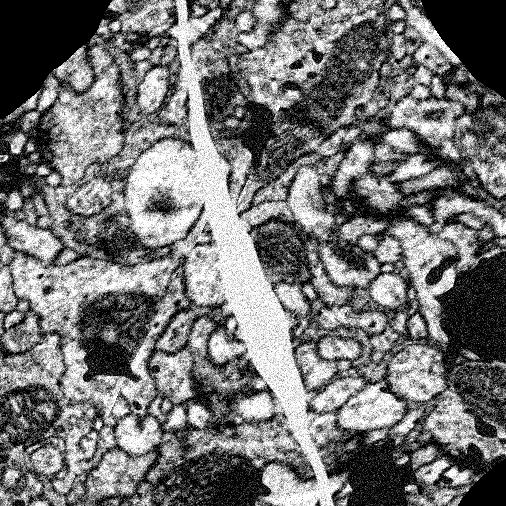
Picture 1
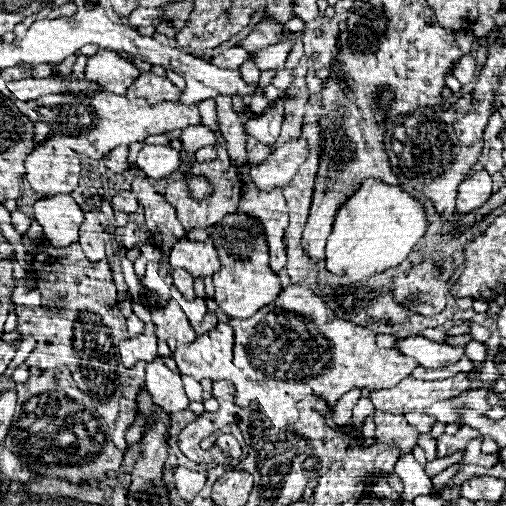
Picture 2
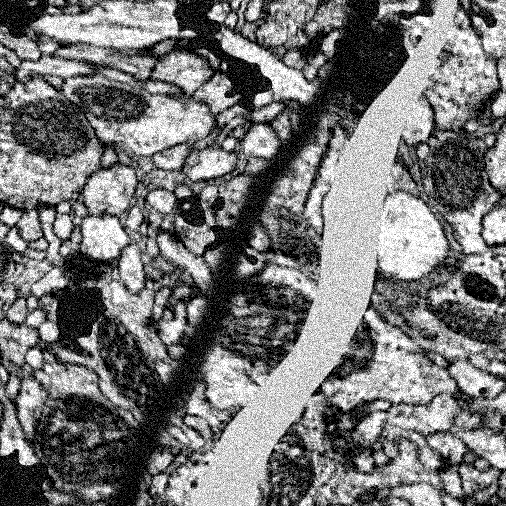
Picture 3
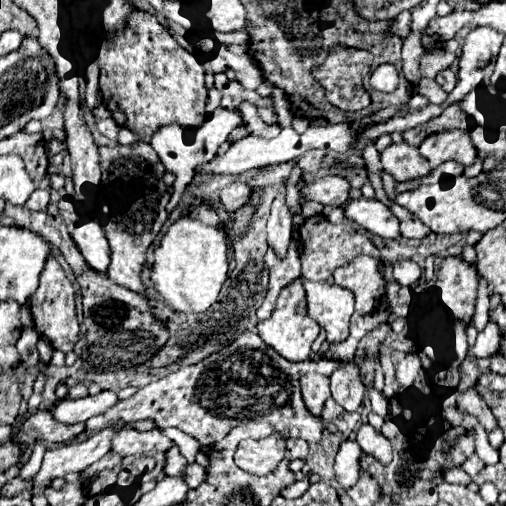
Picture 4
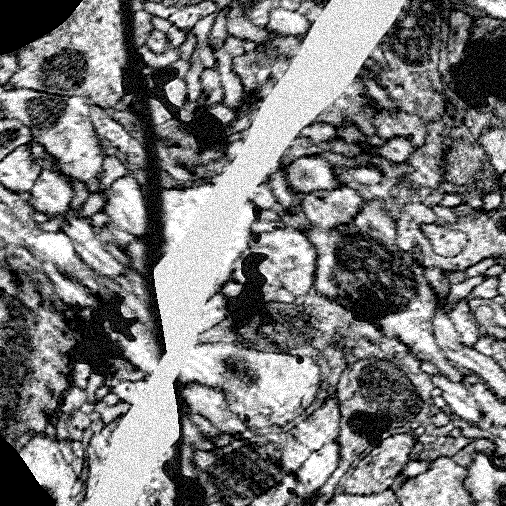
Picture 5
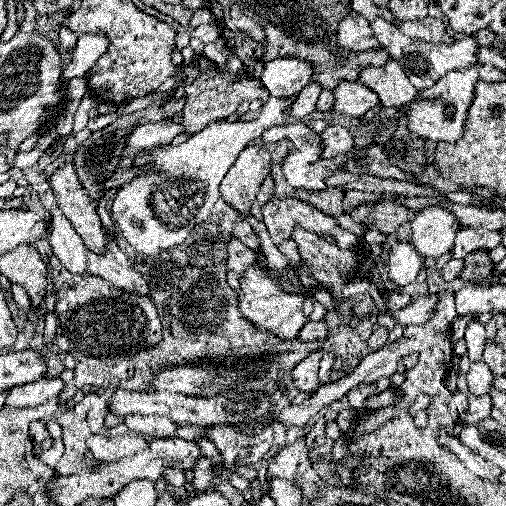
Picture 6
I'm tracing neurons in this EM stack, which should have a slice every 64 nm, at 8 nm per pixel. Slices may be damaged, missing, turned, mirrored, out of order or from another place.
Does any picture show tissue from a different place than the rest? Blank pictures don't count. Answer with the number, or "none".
none

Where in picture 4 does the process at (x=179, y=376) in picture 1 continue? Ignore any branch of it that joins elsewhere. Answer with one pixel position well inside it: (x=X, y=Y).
(x=332, y=409)

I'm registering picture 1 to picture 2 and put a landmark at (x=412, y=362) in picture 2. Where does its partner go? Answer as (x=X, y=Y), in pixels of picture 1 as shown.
(x=20, y=253)

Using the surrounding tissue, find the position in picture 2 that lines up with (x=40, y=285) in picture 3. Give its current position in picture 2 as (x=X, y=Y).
(x=16, y=296)

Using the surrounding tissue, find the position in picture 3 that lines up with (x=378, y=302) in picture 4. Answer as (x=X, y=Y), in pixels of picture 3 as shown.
(x=179, y=241)

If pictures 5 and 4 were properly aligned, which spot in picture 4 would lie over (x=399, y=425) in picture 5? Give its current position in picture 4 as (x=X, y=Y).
(x=82, y=345)

